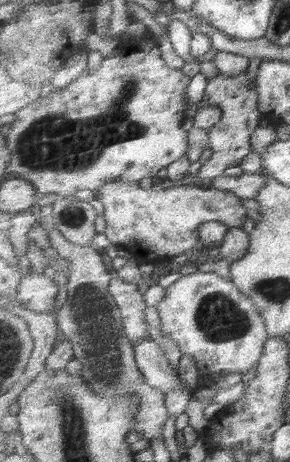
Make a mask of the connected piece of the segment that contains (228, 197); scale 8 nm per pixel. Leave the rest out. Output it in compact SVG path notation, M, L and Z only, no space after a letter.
M116 180L97 192L97 203L107 217L105 234L112 244L121 243L142 264L164 263L183 253L196 253L202 244L201 228L210 221L220 221L232 228L242 228L248 208L240 195L214 187L196 187L187 181L172 187L140 187L139 182Z

